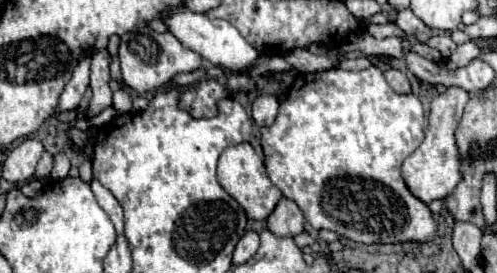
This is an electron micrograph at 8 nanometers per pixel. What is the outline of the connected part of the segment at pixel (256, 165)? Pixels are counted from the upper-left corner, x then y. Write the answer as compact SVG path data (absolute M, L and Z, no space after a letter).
M239 143L239 145L225 147L225 151L221 153L219 163L217 163L217 179L219 179L221 187L239 201L239 205L245 209L249 219L267 219L269 213L275 209L275 205L281 199L281 191L269 181L265 163L255 153L251 143Z

